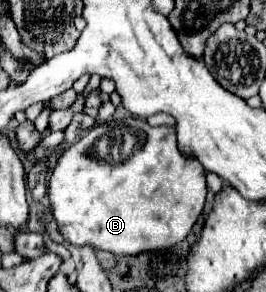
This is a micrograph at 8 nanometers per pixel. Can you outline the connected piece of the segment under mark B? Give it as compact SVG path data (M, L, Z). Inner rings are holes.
M137 117L95 125L83 139L63 149L49 179L51 213L63 239L77 247L93 247L119 257L135 257L183 241L203 211L205 195L205 169L177 151L175 129L151 127ZM103 135L109 135L109 159L99 159L95 153L95 143Z

